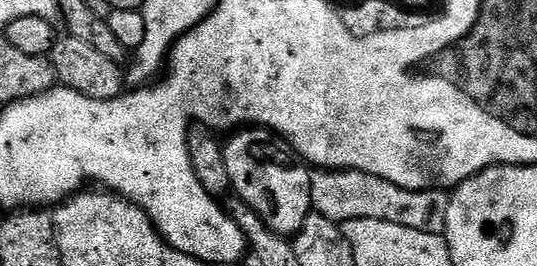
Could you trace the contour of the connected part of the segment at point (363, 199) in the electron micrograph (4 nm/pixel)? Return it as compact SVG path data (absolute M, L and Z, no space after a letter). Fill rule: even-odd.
M315 169L310 176L312 184L313 213L332 223L348 220L388 220L388 224L404 224L404 228L416 228L416 232L446 233L446 217L450 194L442 188L405 190L380 176L365 174L359 170Z

